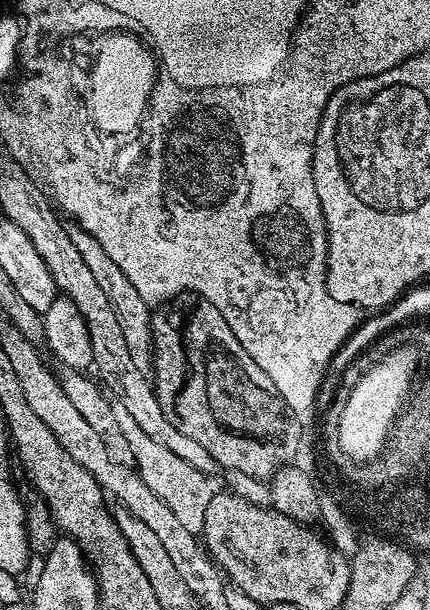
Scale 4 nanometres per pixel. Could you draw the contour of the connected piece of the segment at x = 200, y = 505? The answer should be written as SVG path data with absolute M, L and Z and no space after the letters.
M125 409L118 413L118 425L122 427L123 434L134 451L135 469L140 478L146 482L151 492L159 494L162 501L169 506L174 515L178 516L183 527L190 533L200 536L204 533L204 521L206 520L206 508L210 504L212 494L208 490L209 475L203 474L198 468L194 468L186 460L182 460L170 452L161 442L150 437L134 417Z

